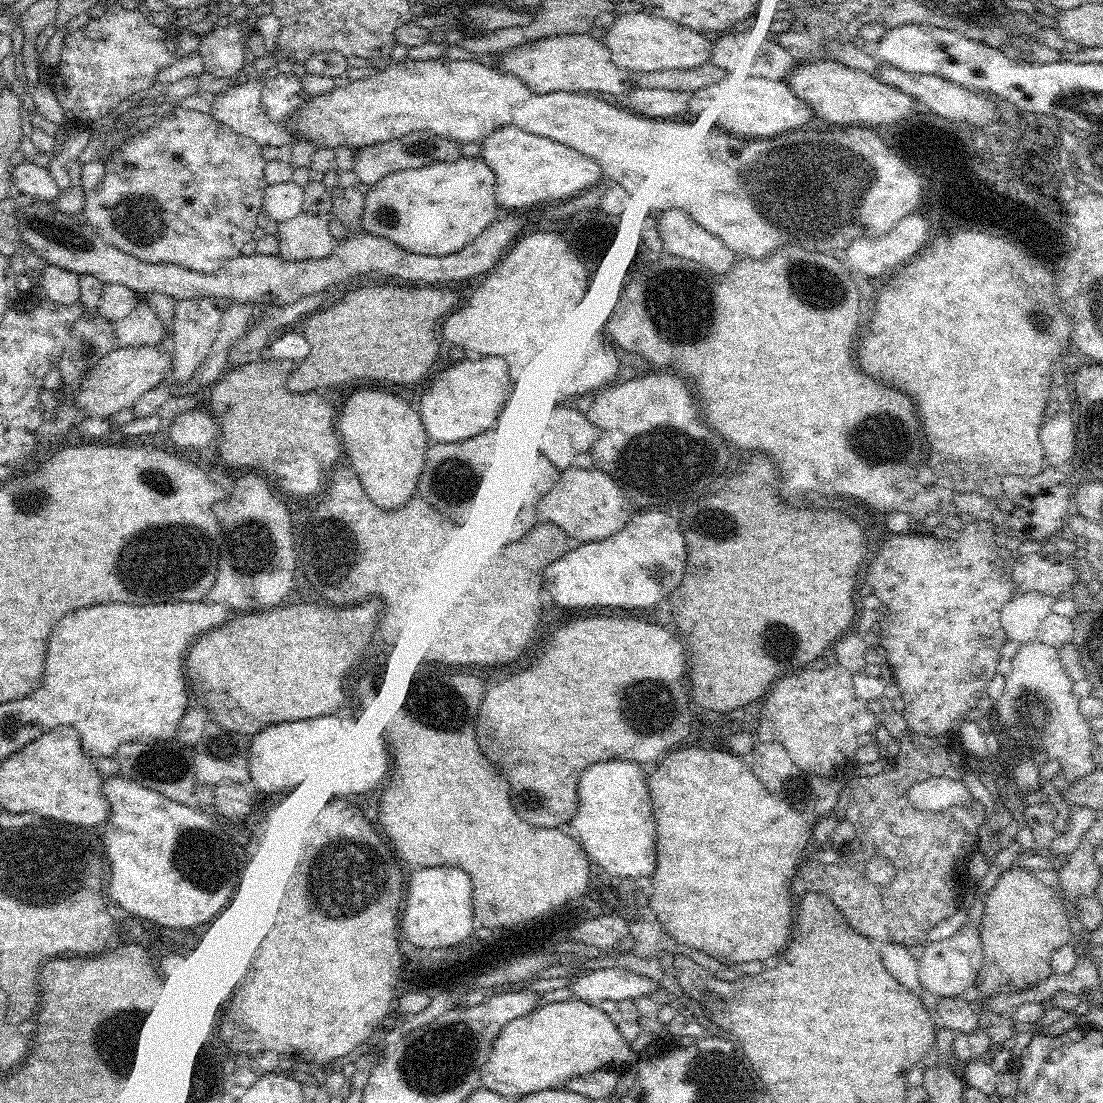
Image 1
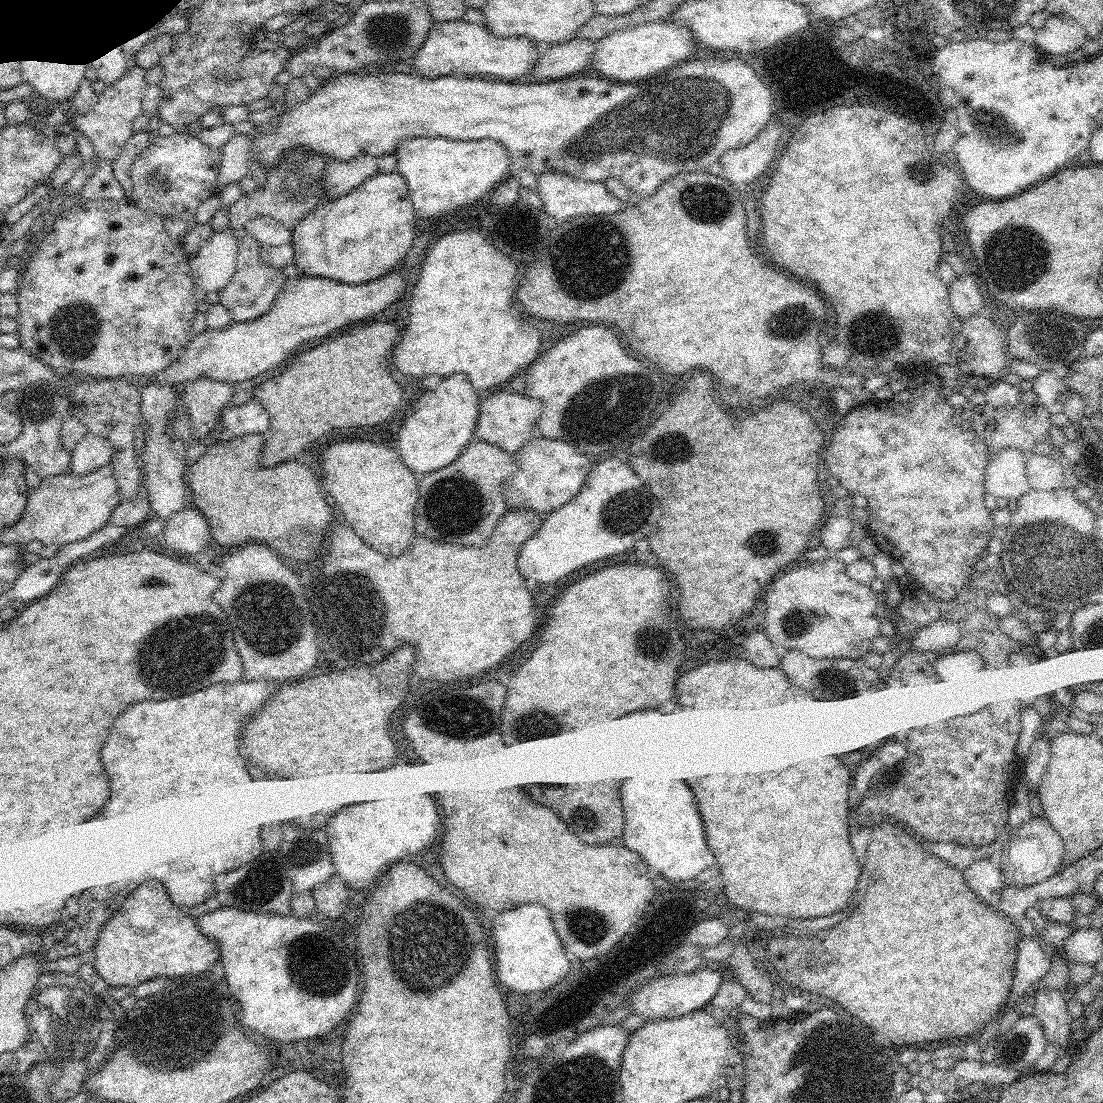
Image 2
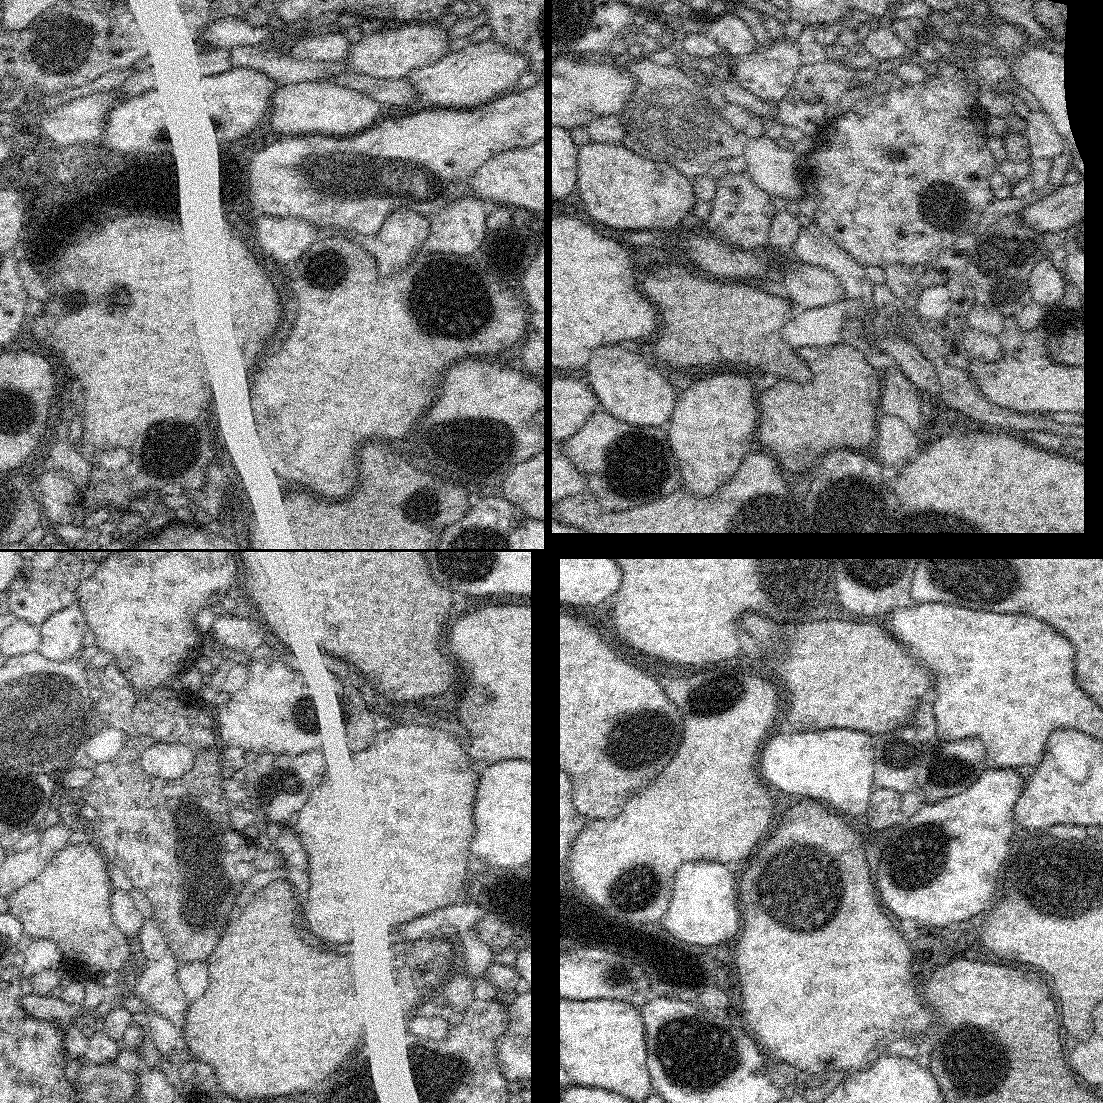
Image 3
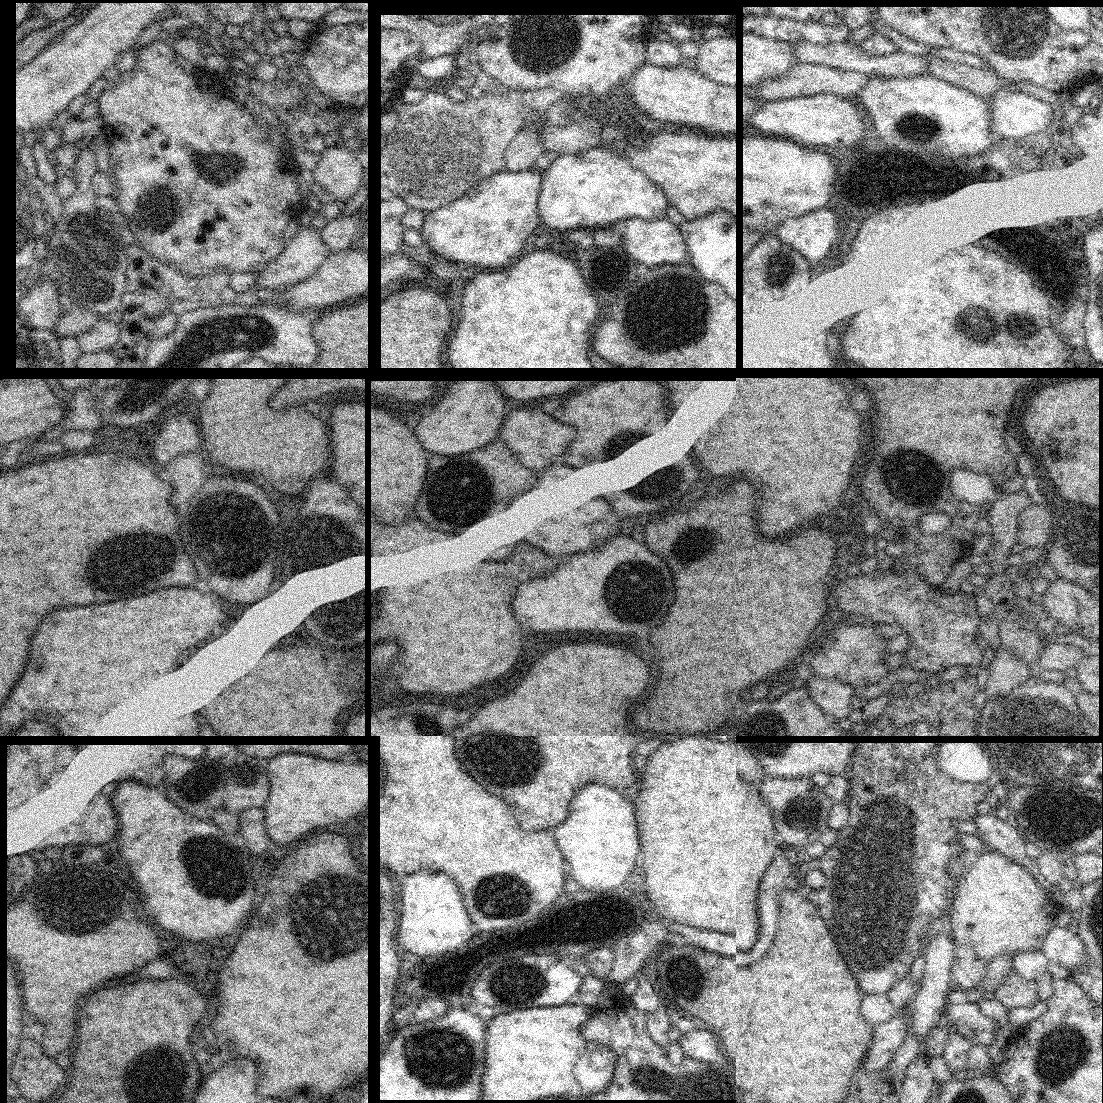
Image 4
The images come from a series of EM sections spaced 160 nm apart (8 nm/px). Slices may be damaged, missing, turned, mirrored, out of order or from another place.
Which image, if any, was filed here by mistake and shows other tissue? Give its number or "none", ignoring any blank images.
none

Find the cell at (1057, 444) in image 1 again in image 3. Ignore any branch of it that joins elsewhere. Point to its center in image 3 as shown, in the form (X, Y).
(65, 458)

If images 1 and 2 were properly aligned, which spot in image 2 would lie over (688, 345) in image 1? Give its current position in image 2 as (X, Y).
(608, 291)

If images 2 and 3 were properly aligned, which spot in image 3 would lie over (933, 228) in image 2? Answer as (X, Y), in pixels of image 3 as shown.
(75, 362)

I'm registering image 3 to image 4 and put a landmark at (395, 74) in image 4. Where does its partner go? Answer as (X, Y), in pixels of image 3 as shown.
(703, 43)

